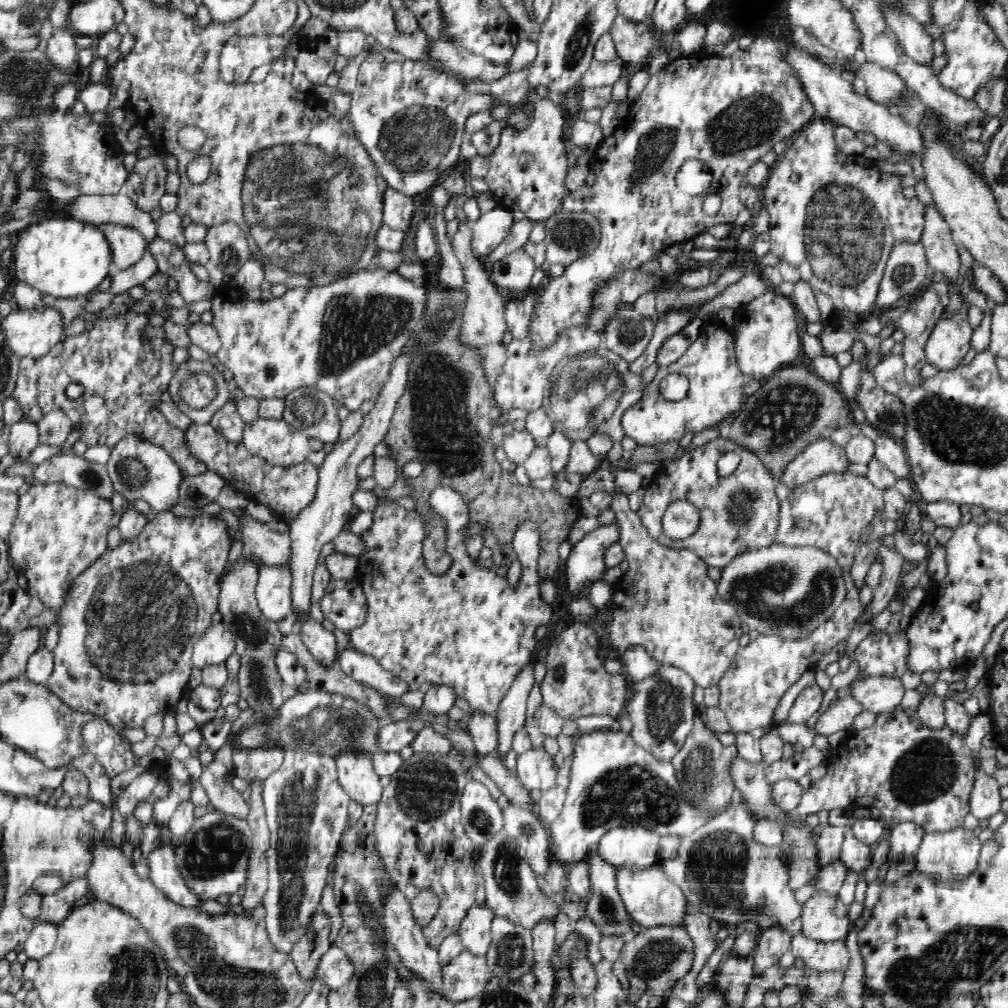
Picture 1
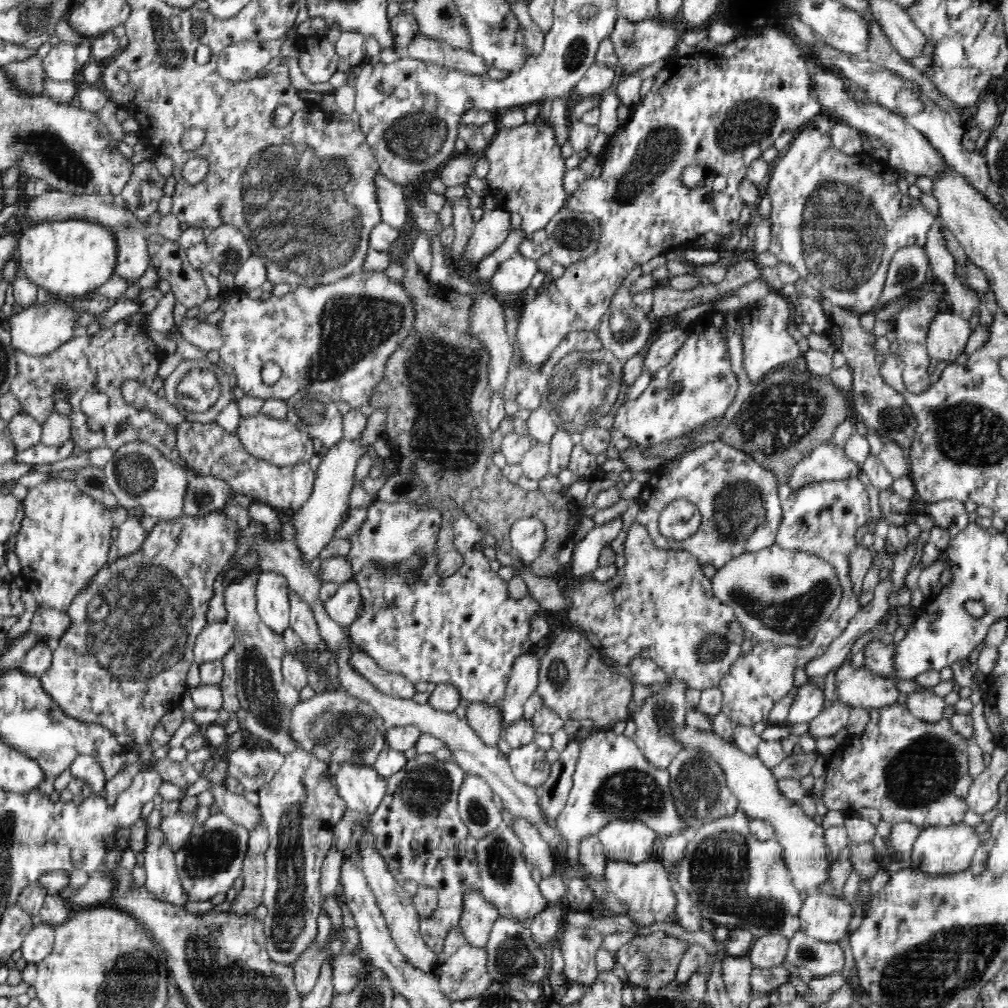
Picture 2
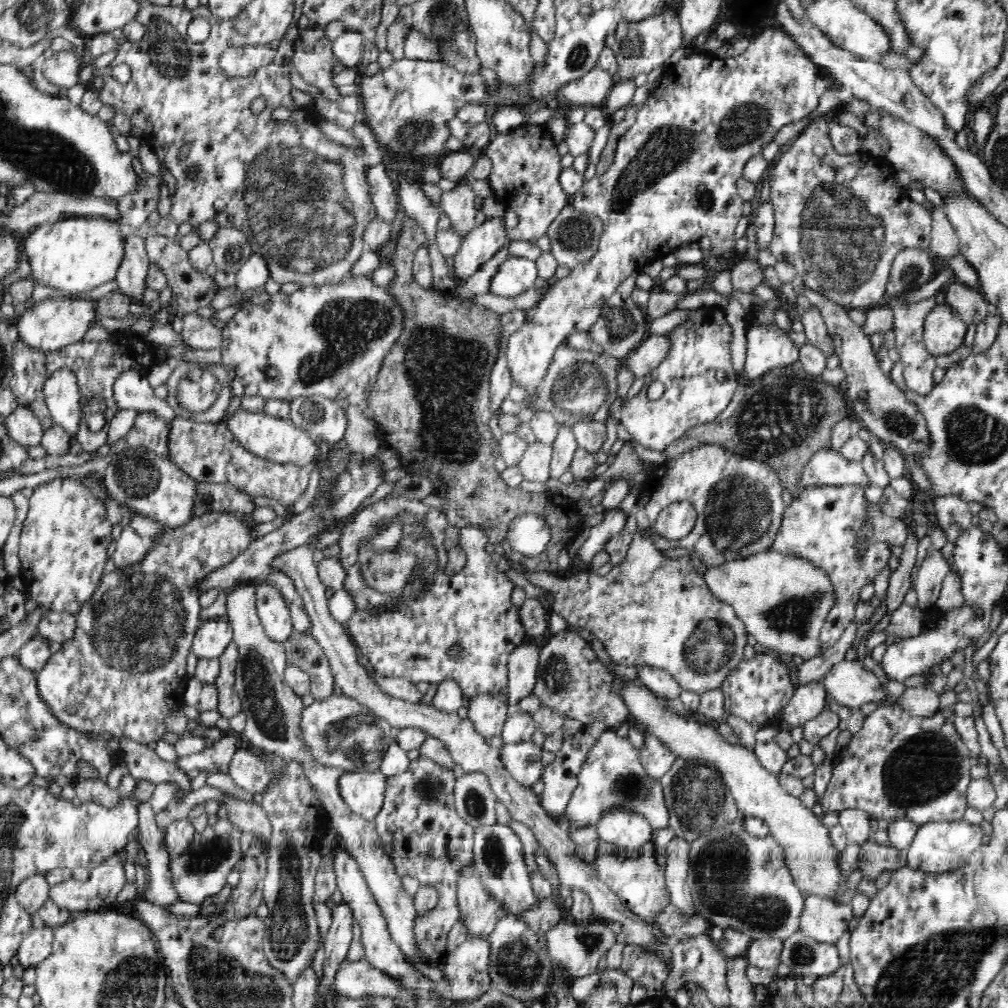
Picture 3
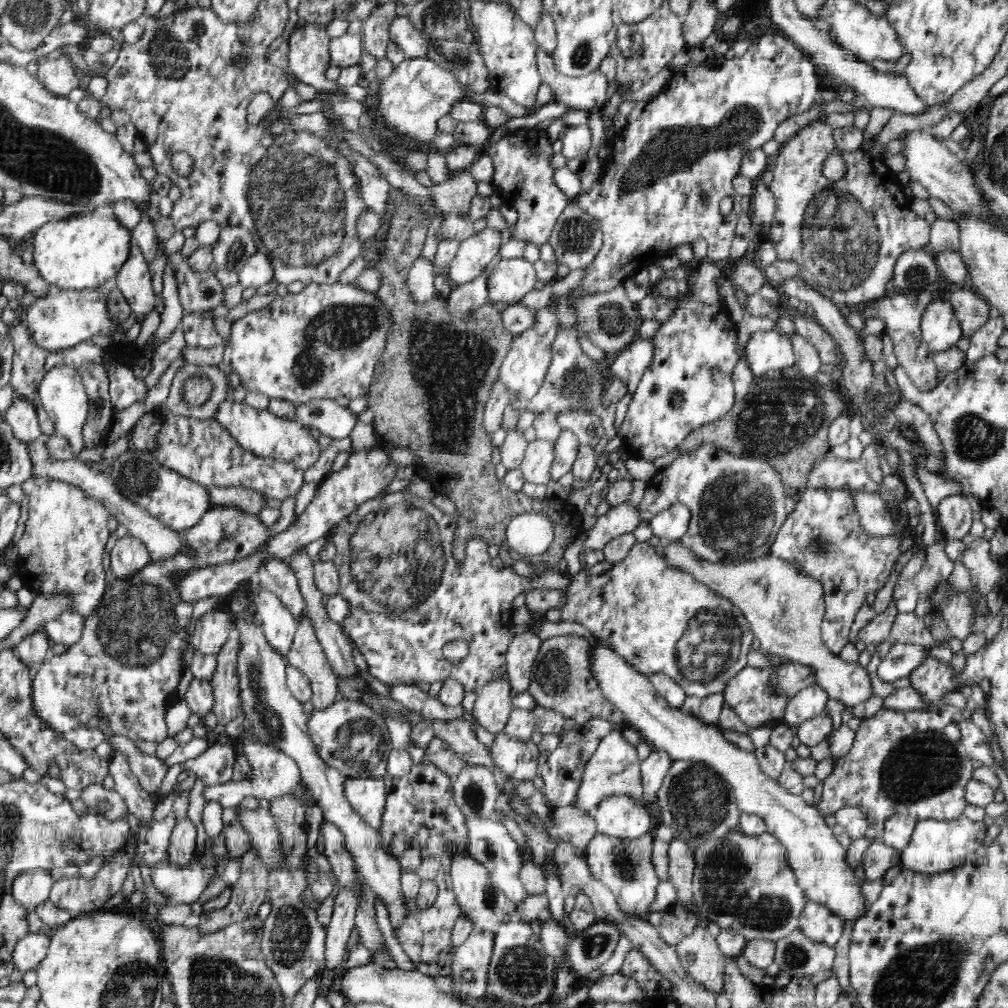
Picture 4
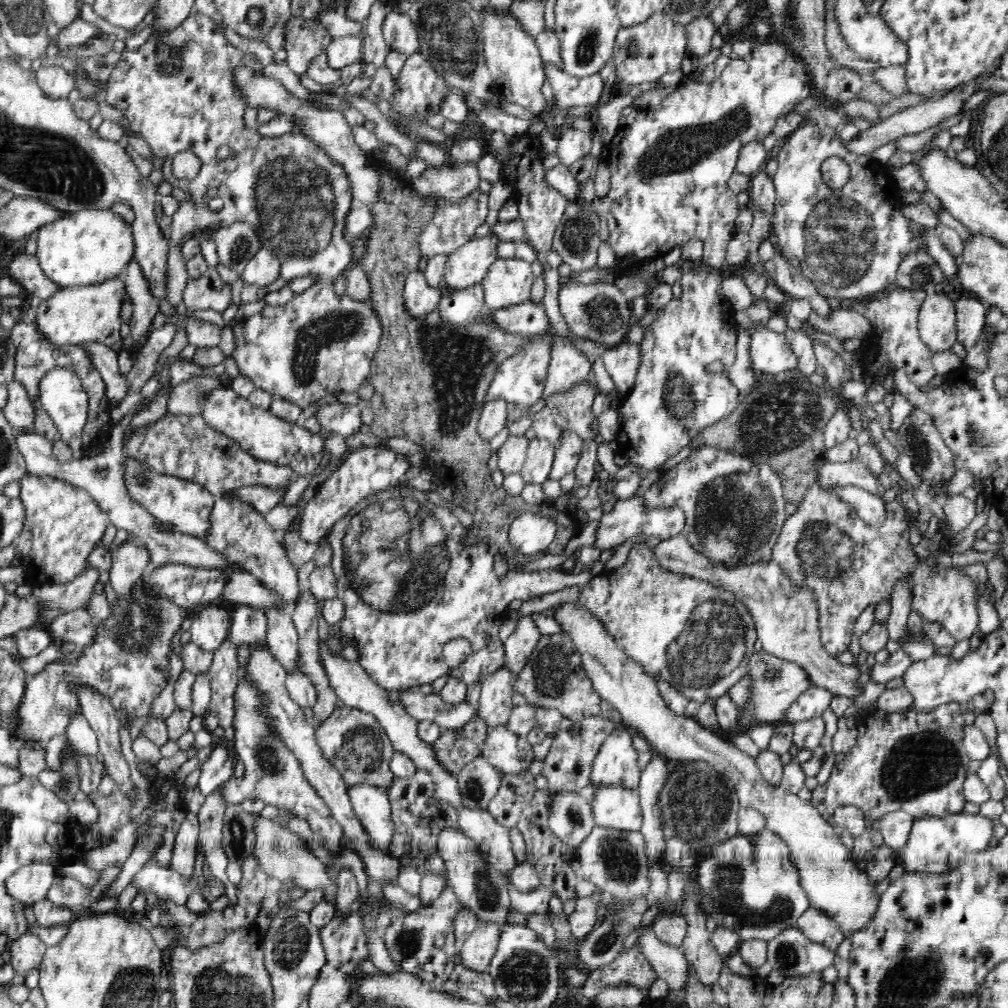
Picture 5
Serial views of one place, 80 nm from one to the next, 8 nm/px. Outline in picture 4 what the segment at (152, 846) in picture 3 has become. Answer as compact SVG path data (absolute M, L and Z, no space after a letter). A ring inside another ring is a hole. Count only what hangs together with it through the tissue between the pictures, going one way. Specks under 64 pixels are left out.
M113 749L107 758L109 762L109 774L115 780L114 789L122 795L126 801L130 814L135 815L142 825L154 822L155 803L151 800L151 793L141 787L138 777L130 770L128 759Z

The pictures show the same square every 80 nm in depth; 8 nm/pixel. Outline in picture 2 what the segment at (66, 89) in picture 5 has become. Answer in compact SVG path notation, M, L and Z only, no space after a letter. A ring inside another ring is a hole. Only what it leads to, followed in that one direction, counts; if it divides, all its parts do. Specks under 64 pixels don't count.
M62 40L52 47L50 53L43 59L46 77L50 81L73 82L79 70L75 50L72 43Z

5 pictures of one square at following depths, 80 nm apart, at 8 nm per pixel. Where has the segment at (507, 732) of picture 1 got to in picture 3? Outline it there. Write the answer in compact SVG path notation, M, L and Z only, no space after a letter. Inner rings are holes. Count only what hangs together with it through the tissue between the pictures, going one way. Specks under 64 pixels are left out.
M527 637L509 656L506 697L510 711L520 710L518 703L533 693L538 676L540 648Z

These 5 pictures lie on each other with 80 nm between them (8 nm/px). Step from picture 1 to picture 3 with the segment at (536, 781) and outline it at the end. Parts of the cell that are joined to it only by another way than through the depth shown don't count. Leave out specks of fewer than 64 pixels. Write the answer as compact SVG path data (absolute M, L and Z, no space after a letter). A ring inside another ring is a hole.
M534 741L504 743L499 753L500 762L520 785L531 787L540 780L545 766L542 764L542 749Z

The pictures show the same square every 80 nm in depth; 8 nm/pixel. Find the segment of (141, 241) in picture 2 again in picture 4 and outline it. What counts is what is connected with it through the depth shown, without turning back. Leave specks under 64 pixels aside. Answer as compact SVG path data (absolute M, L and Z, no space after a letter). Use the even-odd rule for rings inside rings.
M131 244L126 262L115 276L117 287L128 299L136 321L143 321L156 306L156 293L152 289L152 276L148 262L137 244Z

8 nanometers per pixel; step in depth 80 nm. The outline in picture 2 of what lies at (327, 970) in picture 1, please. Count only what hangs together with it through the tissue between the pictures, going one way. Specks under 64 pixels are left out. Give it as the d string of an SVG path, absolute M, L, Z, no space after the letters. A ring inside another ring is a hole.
M346 952L334 954L330 965L332 965L332 984L335 994L352 992L352 988L358 986L358 980L366 976L366 965L356 954Z

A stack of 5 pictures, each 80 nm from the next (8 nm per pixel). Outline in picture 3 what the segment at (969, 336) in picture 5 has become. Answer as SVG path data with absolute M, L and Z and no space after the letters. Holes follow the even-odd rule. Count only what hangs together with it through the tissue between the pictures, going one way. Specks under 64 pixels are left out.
M952 281L946 292L945 302L967 325L977 325L980 320L989 315L988 302L982 293L960 282Z

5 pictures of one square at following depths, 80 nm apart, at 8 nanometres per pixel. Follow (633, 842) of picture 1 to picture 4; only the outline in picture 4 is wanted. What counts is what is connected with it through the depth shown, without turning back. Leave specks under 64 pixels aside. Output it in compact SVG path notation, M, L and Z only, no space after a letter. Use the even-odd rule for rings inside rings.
M612 795L602 800L592 816L597 832L619 839L641 838L655 826L649 812L628 795Z

